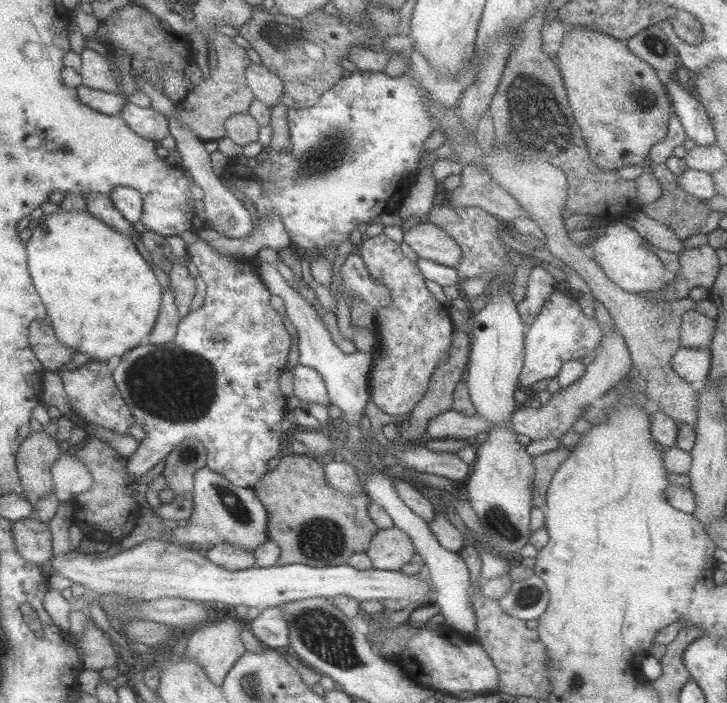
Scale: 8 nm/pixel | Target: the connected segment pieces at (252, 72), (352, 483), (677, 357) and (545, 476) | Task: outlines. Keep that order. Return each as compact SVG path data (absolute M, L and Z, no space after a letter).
M250 63L244 71L247 86L252 90L256 100L268 108L282 102L285 87L282 79L260 63Z
M328 459L323 463L325 481L334 489L346 494L359 494L365 492L365 484L360 482L356 474L356 467L344 459L336 462Z
M680 346L672 358L673 371L695 386L707 380L711 370L711 350Z
M557 446L555 449L547 451L539 456L533 457L536 469L533 482L533 506L538 509L545 509L547 501L547 488L554 473L560 465L570 456L571 449L567 446Z

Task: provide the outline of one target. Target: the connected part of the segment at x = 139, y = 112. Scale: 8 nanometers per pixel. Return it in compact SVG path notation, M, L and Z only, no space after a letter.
M128 103L120 112L120 117L128 125L128 129L147 140L160 142L170 135L165 116L153 107L140 108L136 104Z

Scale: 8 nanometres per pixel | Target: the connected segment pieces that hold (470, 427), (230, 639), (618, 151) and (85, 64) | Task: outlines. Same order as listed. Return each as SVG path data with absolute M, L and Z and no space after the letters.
M448 409L431 418L427 424L426 437L432 439L468 439L472 440L479 433L491 427L491 424L477 414L469 417L460 411Z
M232 611L225 615L222 620L216 620L216 622L210 621L210 624L196 628L191 632L191 636L188 639L188 645L185 648L185 654L191 659L199 662L202 665L208 678L212 681L212 684L216 686L222 686L224 679L228 671L236 664L236 661L247 652L245 644L240 636L242 631L242 624L245 620L241 620Z
M576 26L572 27L571 35L568 39L563 39L562 42L559 43L559 45L555 46L556 53L558 56L558 60L560 61L560 64L558 65L558 68L560 71L562 71L562 80L565 84L566 90L567 90L567 98L571 107L571 110L573 111L573 116L576 116L576 122L578 122L578 126L582 128L582 136L584 136L584 144L586 145L586 148L588 148L588 154L590 154L590 158L593 159L593 161L599 166L602 167L603 169L608 169L608 170L618 170L624 166L629 166L629 165L634 165L634 164L639 164L640 166L645 167L646 165L641 165L643 160L646 160L646 157L648 154L651 154L652 148L656 145L659 144L667 135L668 135L668 128L670 124L670 118L673 113L673 108L672 108L672 102L670 101L670 97L668 97L668 90L666 90L666 87L664 87L664 84L662 80L659 79L659 76L657 74L657 71L651 66L648 65L648 63L642 59L640 59L638 56L636 56L626 45L626 41L621 41L618 40L617 38L612 38L611 36L608 36L607 34L602 34L598 30L590 30L589 28L581 28L581 26Z
M84 47L81 53L81 68L79 74L83 79L83 86L90 89L104 90L115 93L118 89L116 71L112 71L109 60L98 52Z

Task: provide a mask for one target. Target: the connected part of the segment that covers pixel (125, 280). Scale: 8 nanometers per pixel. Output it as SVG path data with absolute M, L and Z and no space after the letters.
M62 209L44 216L44 221L32 229L25 245L35 289L44 303L57 339L64 346L82 352L89 359L108 362L112 357L122 358L132 348L147 341L158 318L163 289L152 265L140 255L130 237L125 237L88 212Z

